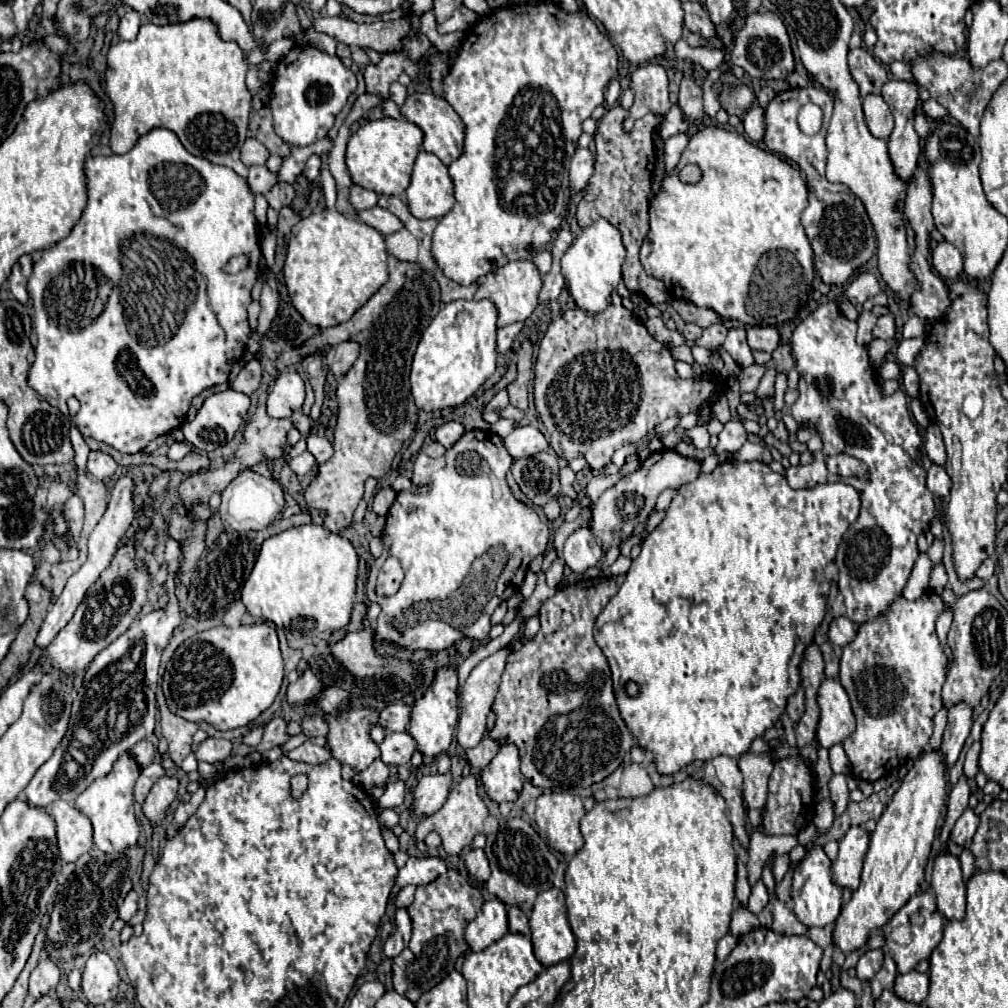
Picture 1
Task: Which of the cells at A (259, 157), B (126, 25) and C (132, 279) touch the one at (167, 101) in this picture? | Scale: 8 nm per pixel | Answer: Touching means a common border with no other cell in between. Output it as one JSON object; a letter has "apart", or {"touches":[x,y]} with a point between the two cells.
{"A":{"touches":[240,153]},"B":{"touches":[136,35]},"C":{"touches":[184,148]}}

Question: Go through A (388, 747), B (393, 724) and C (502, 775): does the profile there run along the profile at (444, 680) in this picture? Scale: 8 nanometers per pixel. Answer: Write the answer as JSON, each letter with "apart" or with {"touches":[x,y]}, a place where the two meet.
{"A":{"touches":[413,738]},"B":{"touches":[410,715]},"C":"apart"}

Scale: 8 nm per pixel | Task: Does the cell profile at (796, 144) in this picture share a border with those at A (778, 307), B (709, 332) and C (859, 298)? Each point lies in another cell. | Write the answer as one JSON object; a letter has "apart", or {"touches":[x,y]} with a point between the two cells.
{"A":{"touches":[802,223]},"B":"apart","C":{"touches":[851,278]}}

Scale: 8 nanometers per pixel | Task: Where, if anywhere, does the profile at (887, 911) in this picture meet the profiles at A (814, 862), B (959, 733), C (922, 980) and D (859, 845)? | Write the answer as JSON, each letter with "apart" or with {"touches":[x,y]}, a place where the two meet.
{"A":{"touches":[838,914]},"B":{"touches":[943,761]},"C":"apart","D":{"touches":[862,864]}}

